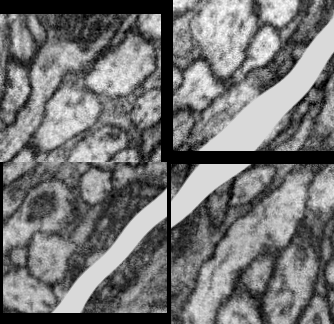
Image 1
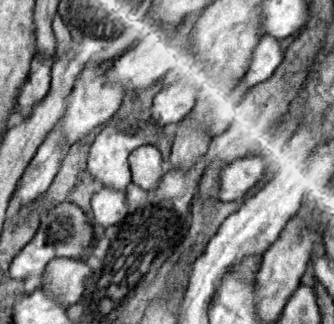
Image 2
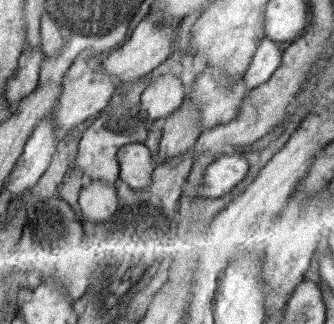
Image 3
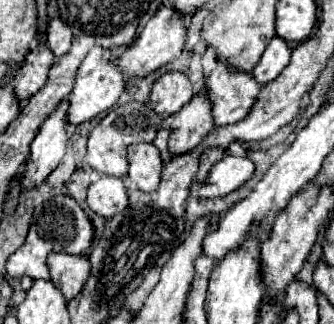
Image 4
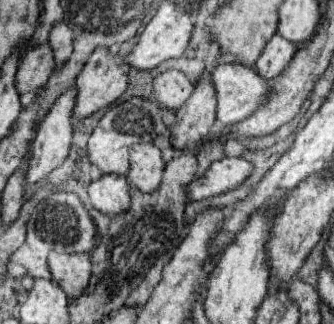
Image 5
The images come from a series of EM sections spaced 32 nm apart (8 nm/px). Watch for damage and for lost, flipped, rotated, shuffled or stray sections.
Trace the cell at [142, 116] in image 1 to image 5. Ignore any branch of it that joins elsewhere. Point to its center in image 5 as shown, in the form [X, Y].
[171, 90]

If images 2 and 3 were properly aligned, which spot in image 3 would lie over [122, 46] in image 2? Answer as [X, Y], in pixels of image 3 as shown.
[109, 44]

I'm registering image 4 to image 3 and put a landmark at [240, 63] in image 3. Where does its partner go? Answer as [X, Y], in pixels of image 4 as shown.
[248, 62]

